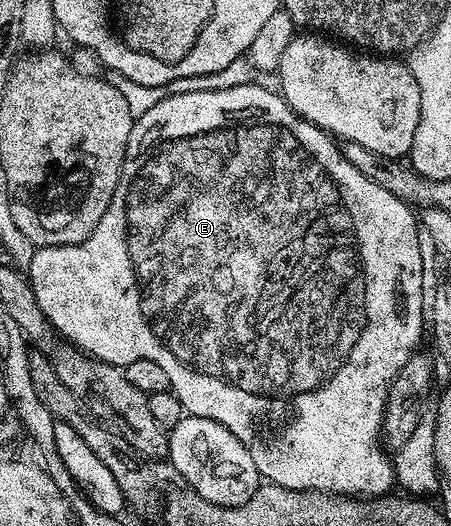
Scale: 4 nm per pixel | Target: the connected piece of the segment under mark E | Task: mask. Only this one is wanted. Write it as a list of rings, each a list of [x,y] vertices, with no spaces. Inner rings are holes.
[[[258,82],[233,86],[229,90],[197,90],[196,92],[177,90],[172,96],[167,96],[161,102],[157,102],[157,106],[153,106],[153,110],[145,110],[145,114],[134,117],[123,159],[123,169],[117,182],[117,190],[113,190],[109,210],[105,210],[105,214],[101,218],[101,222],[97,222],[93,234],[89,234],[89,238],[85,238],[80,244],[58,244],[48,248],[36,248],[31,259],[29,281],[33,294],[36,295],[37,304],[44,312],[45,318],[68,345],[74,346],[80,352],[103,363],[118,366],[137,362],[137,358],[149,358],[153,362],[157,362],[157,366],[161,366],[161,370],[165,370],[165,374],[169,374],[170,391],[174,392],[176,398],[181,402],[184,413],[209,418],[213,422],[225,426],[225,430],[232,432],[247,447],[249,454],[253,454],[253,462],[264,481],[276,484],[279,489],[309,490],[311,488],[314,492],[334,492],[340,496],[356,498],[386,496],[396,483],[392,457],[388,455],[381,443],[383,407],[387,401],[387,387],[393,382],[393,378],[397,378],[401,366],[405,366],[405,362],[410,358],[412,352],[416,351],[418,344],[415,343],[425,336],[423,248],[419,245],[421,228],[417,223],[416,213],[414,216],[411,211],[413,208],[410,203],[401,202],[393,194],[389,194],[389,190],[381,190],[381,186],[377,186],[377,182],[369,182],[369,178],[365,178],[365,174],[361,174],[361,170],[357,170],[344,158],[339,144],[323,129],[297,115],[278,91],[270,92],[269,89],[262,88]]]

